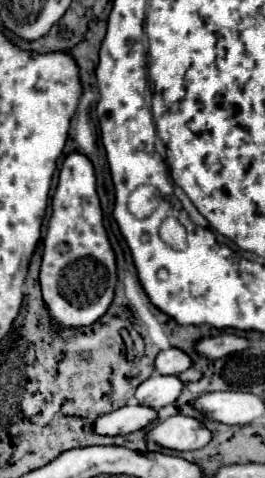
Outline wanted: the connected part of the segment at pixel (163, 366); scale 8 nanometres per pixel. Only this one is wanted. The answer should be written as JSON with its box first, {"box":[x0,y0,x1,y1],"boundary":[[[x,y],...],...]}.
{"box":[154,348,192,376],"boundary":[[[168,348],[168,350],[160,352],[154,360],[154,368],[158,370],[158,374],[164,374],[164,376],[178,376],[186,368],[190,368],[190,364],[192,362],[190,362],[188,354],[184,354],[178,348]]]}

